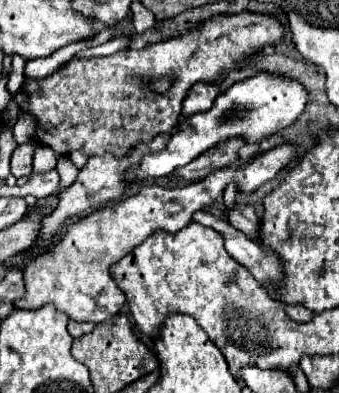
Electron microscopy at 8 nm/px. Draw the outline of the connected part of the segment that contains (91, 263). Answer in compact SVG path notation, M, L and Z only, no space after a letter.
M282 144L260 154L256 160L248 164L232 164L228 168L220 168L212 172L206 180L194 182L184 188L168 190L160 186L142 186L140 192L136 192L134 196L104 206L92 212L90 216L68 224L58 240L54 240L44 252L40 252L26 264L26 296L16 300L16 308L36 310L48 302L54 302L60 312L68 314L70 320L76 322L98 324L112 318L126 302L124 292L116 286L116 282L110 276L112 264L116 264L122 256L126 256L138 244L142 244L154 230L166 230L174 234L186 224L190 224L192 214L196 210L208 208L216 198L220 198L230 180L234 180L244 194L250 194L264 182L272 180L294 156L296 148L290 144Z

